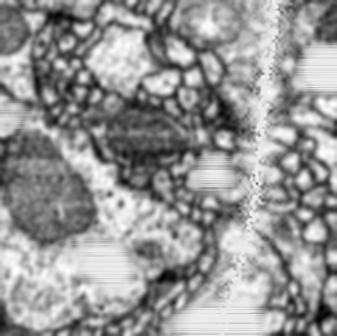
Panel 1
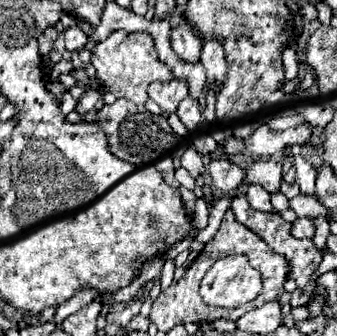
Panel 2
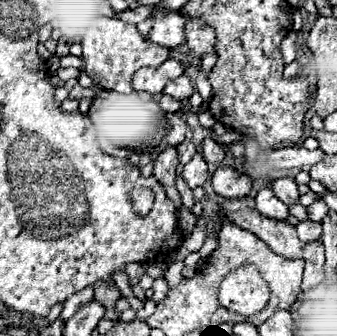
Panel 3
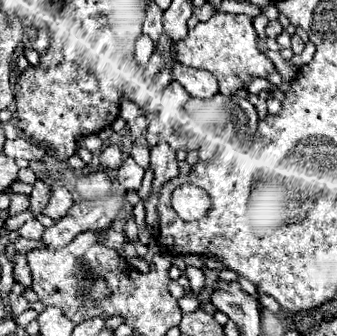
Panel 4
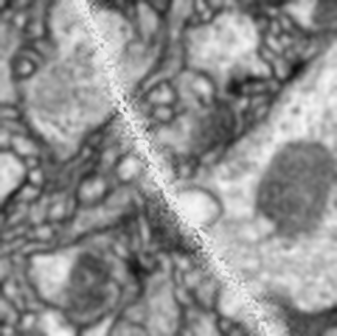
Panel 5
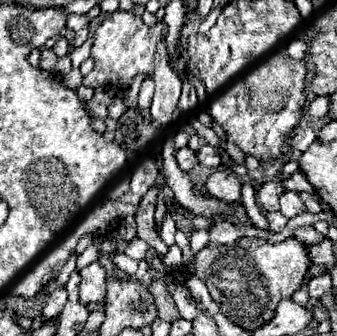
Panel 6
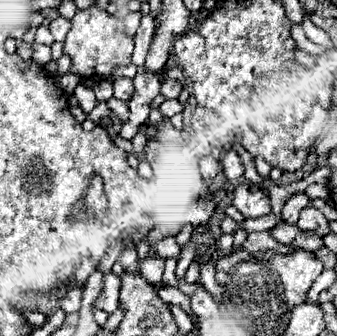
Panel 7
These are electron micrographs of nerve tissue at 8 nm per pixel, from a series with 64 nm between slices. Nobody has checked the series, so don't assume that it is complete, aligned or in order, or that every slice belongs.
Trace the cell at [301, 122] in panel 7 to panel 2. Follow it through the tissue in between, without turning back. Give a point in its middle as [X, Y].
[254, 24]

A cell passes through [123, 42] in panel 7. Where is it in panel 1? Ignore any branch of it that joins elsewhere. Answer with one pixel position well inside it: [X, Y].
[119, 61]

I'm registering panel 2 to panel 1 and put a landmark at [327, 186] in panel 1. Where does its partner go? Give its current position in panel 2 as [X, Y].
[319, 185]

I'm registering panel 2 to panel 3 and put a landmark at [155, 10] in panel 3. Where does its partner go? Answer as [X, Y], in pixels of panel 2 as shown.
[171, 14]

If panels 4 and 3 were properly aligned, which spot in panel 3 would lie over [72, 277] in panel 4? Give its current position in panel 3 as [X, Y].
[261, 279]

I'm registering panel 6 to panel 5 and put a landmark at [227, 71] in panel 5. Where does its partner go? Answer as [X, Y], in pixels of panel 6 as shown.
[129, 75]

